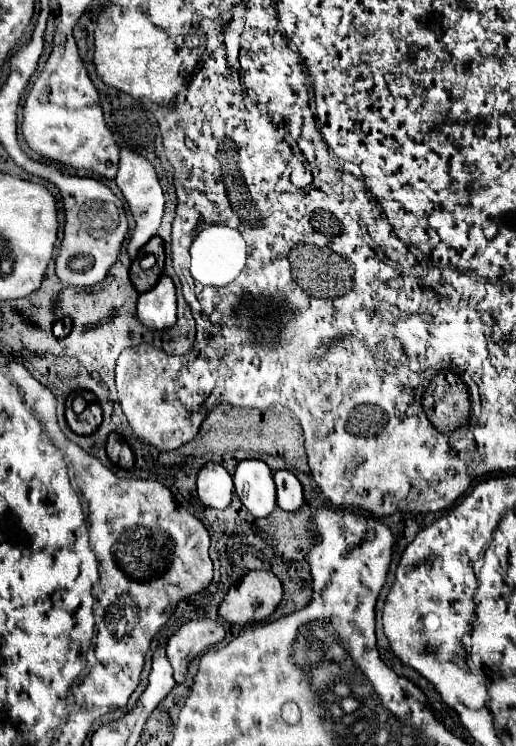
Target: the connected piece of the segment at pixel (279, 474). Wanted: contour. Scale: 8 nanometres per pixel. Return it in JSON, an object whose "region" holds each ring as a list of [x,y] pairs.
{"region":[[[286,469],[274,471],[274,483],[276,483],[276,503],[284,511],[296,511],[300,509],[304,495],[300,481]]]}

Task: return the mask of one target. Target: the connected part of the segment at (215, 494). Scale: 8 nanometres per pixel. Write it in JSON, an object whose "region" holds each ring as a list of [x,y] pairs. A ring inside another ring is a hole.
{"region":[[[208,463],[198,473],[198,497],[206,507],[214,509],[226,509],[232,499],[232,477],[230,473],[218,465]]]}

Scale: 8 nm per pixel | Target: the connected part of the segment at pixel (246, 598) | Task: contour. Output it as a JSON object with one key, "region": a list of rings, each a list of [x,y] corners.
{"region":[[[250,571],[240,585],[230,587],[220,603],[220,617],[228,623],[248,625],[266,619],[282,601],[282,583],[272,571]]]}

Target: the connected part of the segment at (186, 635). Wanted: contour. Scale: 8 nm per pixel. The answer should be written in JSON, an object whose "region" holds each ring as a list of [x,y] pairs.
{"region":[[[200,617],[200,619],[188,621],[186,625],[182,625],[168,639],[168,645],[166,645],[166,655],[174,667],[176,683],[184,681],[186,669],[196,655],[200,655],[208,647],[224,641],[224,637],[226,637],[224,623],[214,621],[210,617]]]}

